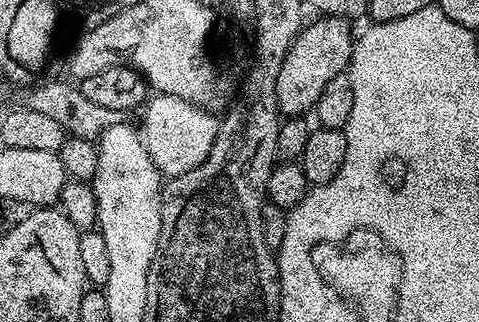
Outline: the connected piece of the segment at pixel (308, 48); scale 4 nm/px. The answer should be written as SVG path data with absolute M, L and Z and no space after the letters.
M320 16L319 21L304 24L295 37L294 43L289 47L285 59L281 63L281 71L277 71L277 103L279 112L284 118L303 117L314 110L315 105L321 99L321 91L325 91L329 79L333 79L338 73L344 72L351 63L351 47L353 44L353 32L346 20L342 17Z

